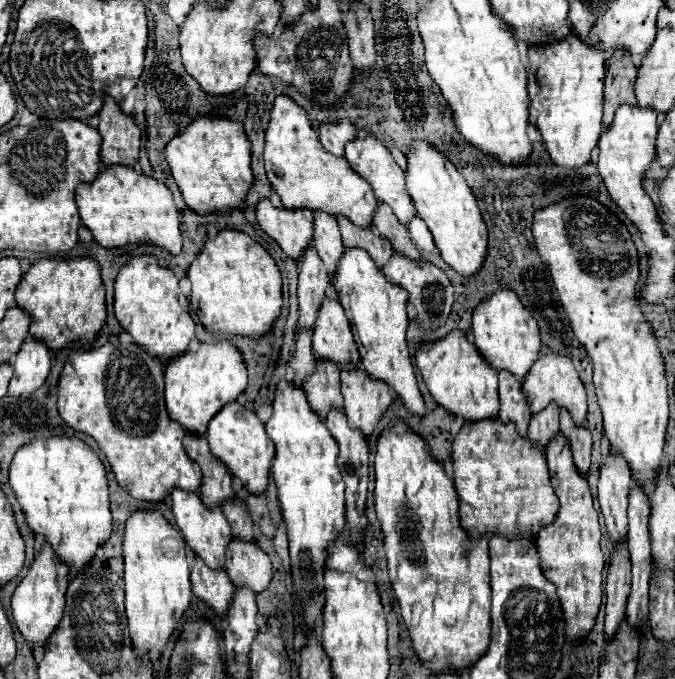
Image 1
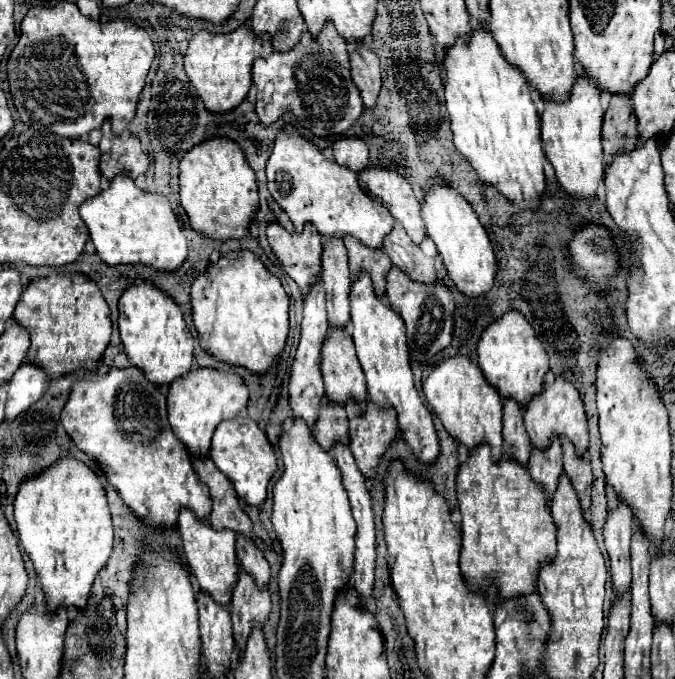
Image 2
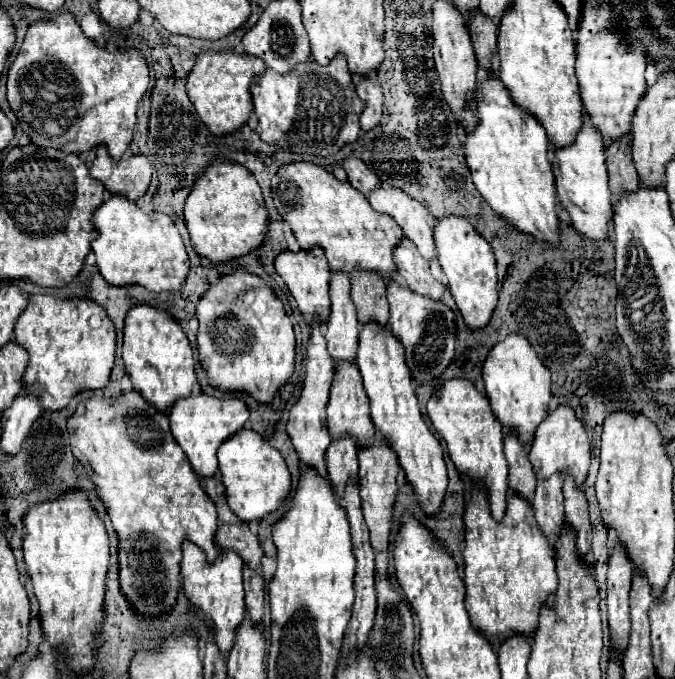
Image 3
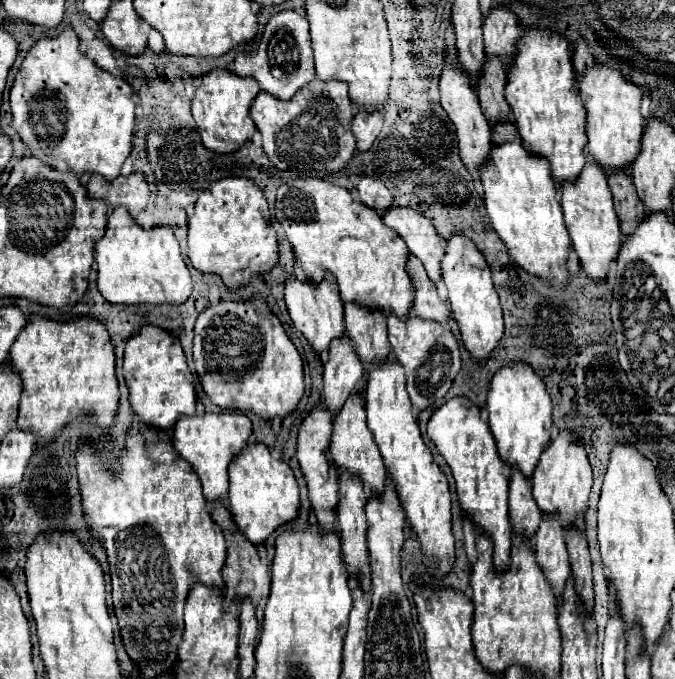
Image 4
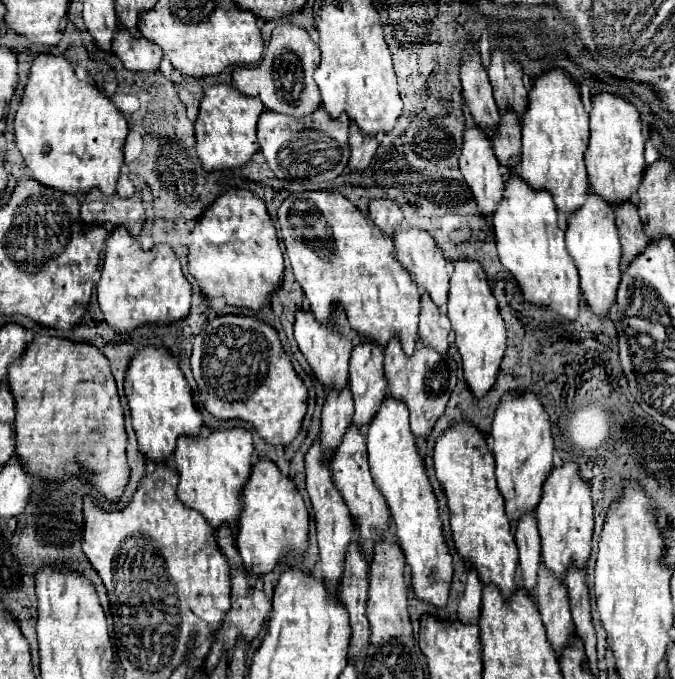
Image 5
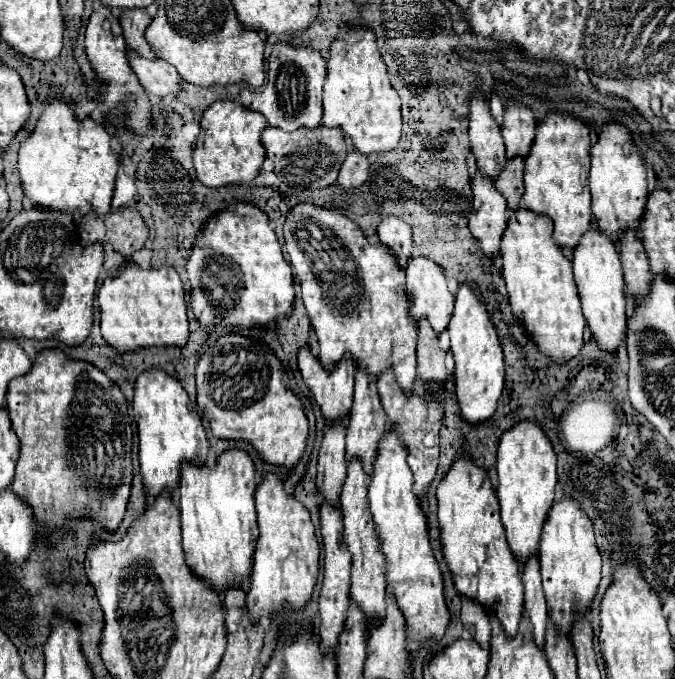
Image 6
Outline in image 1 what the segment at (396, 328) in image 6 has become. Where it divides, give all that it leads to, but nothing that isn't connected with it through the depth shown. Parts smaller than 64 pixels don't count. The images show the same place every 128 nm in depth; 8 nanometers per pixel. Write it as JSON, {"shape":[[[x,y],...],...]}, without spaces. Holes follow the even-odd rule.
{"shape":[[[276,96],[276,100],[270,104],[264,164],[268,180],[272,182],[276,194],[286,208],[324,210],[332,216],[344,214],[356,226],[370,226],[376,208],[376,196],[370,184],[350,168],[346,158],[334,156],[324,150],[306,110],[302,110],[290,96]]]}

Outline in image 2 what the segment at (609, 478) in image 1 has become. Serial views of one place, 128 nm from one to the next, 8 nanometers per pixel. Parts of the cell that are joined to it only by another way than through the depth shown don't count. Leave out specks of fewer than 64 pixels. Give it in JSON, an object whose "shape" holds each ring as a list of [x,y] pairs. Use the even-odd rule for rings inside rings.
{"shape":[[[618,500],[604,524],[604,544],[610,556],[610,572],[616,592],[624,592],[630,586],[630,536],[634,516],[632,510]]]}

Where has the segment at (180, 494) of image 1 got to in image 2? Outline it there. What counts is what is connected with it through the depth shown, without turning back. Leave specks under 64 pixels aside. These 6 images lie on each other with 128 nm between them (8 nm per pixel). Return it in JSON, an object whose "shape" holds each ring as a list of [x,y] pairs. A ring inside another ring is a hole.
{"shape":[[[182,508],[178,516],[178,530],[182,536],[182,550],[186,556],[186,564],[192,570],[192,574],[198,578],[198,584],[202,590],[212,594],[212,598],[220,604],[226,604],[232,598],[232,588],[238,576],[238,562],[236,562],[236,534],[232,530],[214,530],[210,524],[194,516],[192,510]]]}

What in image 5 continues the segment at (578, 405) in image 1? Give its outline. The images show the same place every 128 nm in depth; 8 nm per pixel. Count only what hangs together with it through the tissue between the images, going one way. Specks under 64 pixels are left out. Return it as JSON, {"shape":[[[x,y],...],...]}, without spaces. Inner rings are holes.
{"shape":[[[564,462],[562,466],[554,466],[554,470],[544,480],[542,498],[536,506],[536,518],[542,538],[544,564],[560,578],[564,578],[570,562],[576,562],[576,566],[580,568],[584,568],[588,562],[594,526],[590,494],[590,484],[582,478],[580,466],[576,462]]]}

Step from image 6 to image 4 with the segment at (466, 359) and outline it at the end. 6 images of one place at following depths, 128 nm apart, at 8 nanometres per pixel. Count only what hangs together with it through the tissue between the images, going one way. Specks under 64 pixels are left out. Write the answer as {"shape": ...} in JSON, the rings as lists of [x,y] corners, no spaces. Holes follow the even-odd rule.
{"shape":[[[452,234],[446,240],[446,254],[442,260],[442,278],[448,288],[448,300],[452,306],[452,314],[460,326],[460,334],[466,350],[474,356],[476,362],[484,362],[490,358],[490,352],[498,344],[504,332],[502,308],[498,304],[498,292],[492,284],[490,266],[480,250],[468,240],[464,234]]]}

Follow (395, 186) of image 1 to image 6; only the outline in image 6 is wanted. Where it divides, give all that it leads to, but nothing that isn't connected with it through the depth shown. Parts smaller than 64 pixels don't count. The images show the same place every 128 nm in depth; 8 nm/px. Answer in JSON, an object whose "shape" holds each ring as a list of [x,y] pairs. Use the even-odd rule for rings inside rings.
{"shape":[[[412,256],[406,264],[406,286],[412,318],[428,318],[432,328],[442,332],[448,326],[454,306],[454,296],[448,290],[444,270],[426,256]]]}

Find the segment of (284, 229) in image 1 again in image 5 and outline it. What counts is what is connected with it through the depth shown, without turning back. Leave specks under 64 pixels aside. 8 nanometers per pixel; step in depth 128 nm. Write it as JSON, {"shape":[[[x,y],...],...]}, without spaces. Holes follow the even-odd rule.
{"shape":[[[298,308],[294,320],[294,338],[300,346],[300,352],[312,366],[312,372],[324,386],[344,388],[348,384],[348,362],[354,340],[352,340],[352,328],[348,328],[348,318],[344,316],[344,312],[340,312],[340,308],[332,308],[332,320],[328,320],[328,324],[324,326],[316,320],[316,316],[312,316],[312,310]]]}

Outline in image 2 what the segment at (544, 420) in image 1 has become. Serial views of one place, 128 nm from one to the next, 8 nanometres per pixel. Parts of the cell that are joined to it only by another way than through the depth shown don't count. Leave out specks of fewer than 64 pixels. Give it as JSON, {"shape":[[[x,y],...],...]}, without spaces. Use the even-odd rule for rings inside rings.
{"shape":[[[552,440],[552,444],[544,448],[532,448],[530,460],[528,460],[528,472],[530,476],[542,484],[548,498],[552,498],[556,490],[558,476],[562,472],[562,444],[560,440]]]}

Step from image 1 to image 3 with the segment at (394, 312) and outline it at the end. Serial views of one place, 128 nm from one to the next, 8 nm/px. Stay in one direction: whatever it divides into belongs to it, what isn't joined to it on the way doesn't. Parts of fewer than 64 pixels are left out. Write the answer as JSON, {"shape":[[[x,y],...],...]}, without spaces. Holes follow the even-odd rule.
{"shape":[[[364,324],[360,330],[356,364],[362,374],[366,394],[370,398],[370,414],[374,426],[398,454],[398,462],[404,468],[408,482],[412,482],[422,510],[426,514],[438,512],[448,486],[446,464],[442,446],[436,440],[434,432],[428,428],[424,414],[420,412],[412,376],[408,372],[408,366],[404,364],[404,348],[400,348],[400,340],[396,340],[396,336],[392,336],[386,326],[380,328],[378,324]]]}

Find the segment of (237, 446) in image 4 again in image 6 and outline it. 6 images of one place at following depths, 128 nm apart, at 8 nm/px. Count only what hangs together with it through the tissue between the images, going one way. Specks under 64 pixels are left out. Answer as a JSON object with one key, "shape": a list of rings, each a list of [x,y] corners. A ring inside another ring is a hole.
{"shape":[[[226,450],[214,466],[182,464],[180,476],[180,510],[182,510],[182,544],[190,568],[208,580],[212,588],[244,586],[252,566],[252,550],[258,538],[254,510],[256,470],[248,452]]]}

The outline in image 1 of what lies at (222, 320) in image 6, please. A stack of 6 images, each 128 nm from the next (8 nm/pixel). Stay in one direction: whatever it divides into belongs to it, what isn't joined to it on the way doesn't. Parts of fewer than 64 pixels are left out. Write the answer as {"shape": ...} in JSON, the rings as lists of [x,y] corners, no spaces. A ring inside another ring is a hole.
{"shape":[[[192,116],[188,128],[168,142],[164,156],[186,204],[200,214],[240,208],[254,182],[244,124],[228,116]]]}

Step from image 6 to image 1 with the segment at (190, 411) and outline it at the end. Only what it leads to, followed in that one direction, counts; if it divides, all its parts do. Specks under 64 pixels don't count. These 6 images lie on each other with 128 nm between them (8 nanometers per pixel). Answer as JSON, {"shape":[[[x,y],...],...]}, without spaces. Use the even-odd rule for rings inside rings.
{"shape":[[[154,254],[130,256],[118,270],[114,282],[114,312],[118,322],[132,334],[148,354],[158,356],[162,362],[176,358],[188,350],[194,336],[194,320],[188,310],[188,298],[180,292],[178,278],[172,270],[158,264]]]}

